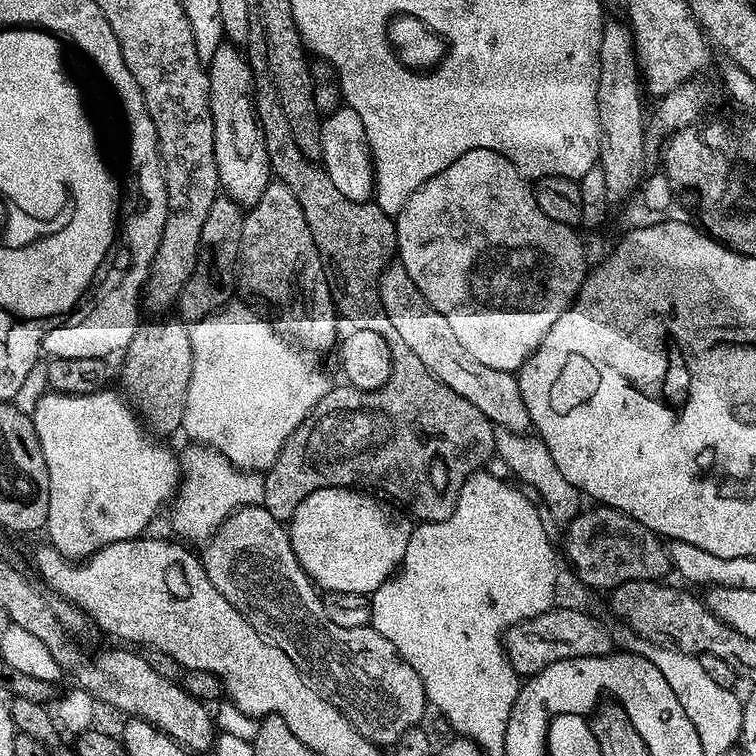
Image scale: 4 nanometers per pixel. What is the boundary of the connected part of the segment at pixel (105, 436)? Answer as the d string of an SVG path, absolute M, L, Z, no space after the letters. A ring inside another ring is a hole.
M53 390L45 392L44 396L38 402L38 406L32 413L32 425L40 439L42 446L42 454L46 458L46 470L50 474L50 510L48 511L48 523L46 525L46 533L50 539L51 547L57 548L65 558L87 558L93 556L99 548L110 546L114 542L122 542L123 540L135 540L143 537L144 532L148 528L148 523L156 516L160 504L164 504L175 497L182 473L180 471L180 461L177 453L172 453L167 448L167 443L161 442L159 439L150 435L149 429L142 423L139 415L134 411L133 405L119 391L110 392L103 390L92 393L78 393L72 395L70 393L62 393Z

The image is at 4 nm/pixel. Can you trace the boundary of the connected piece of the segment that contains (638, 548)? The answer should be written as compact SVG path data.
M592 506L592 509L581 511L580 515L575 516L573 520L567 523L566 528L568 528L568 533L564 536L564 552L562 548L562 556L572 563L572 568L576 571L576 576L585 584L588 588L605 588L605 590L611 590L616 588L619 584L625 584L628 580L654 580L659 581L664 578L667 572L671 573L673 571L672 560L668 556L668 550L665 541L661 537L657 536L655 532L652 532L646 526L642 526L642 522L638 522L634 518L630 518L625 514L625 512L620 512L616 508L605 508L603 506Z

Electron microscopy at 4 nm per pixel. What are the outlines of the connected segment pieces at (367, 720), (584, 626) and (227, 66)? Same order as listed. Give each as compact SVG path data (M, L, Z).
M251 504L245 508L239 508L238 511L232 512L222 522L219 530L206 541L203 545L202 563L206 574L210 578L210 582L218 590L218 594L222 594L226 599L239 610L248 619L250 626L254 626L254 630L260 633L264 639L278 646L278 650L282 650L282 654L286 654L286 658L290 658L290 662L294 662L294 666L314 685L317 692L321 696L325 696L335 708L344 713L344 717L354 726L354 730L358 730L358 734L362 734L362 738L366 738L371 744L377 746L395 746L398 738L402 738L402 734L406 734L408 728L415 728L421 723L420 719L424 716L424 711L429 711L428 694L424 690L422 678L418 678L418 674L414 670L414 666L410 666L410 662L406 662L402 656L398 654L398 650L387 640L382 634L378 634L376 629L371 626L360 628L347 628L346 626L338 626L332 622L327 616L325 601L322 599L321 593L317 591L311 580L304 572L304 568L298 562L298 558L292 549L292 539L288 536L288 528L281 521L274 518L274 514L270 514L270 510L266 510L258 504Z
M553 607L541 616L518 622L508 629L503 638L504 651L514 670L521 677L535 676L546 666L559 660L573 660L583 656L607 656L614 648L614 636L607 632L598 621L576 608Z
M225 42L214 50L214 58L207 61L208 97L210 110L214 122L214 158L218 166L218 178L223 195L241 206L251 206L262 198L270 183L270 165L266 146L264 145L264 132L260 129L260 121L256 119L256 102L254 77L245 53L237 45Z

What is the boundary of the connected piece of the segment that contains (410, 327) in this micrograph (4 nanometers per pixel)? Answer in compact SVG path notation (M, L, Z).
M389 263L380 275L380 297L386 318L390 318L390 323L397 328L406 346L422 358L422 366L426 366L436 380L440 380L454 394L466 398L466 402L478 406L478 410L482 410L482 414L486 414L488 421L497 429L524 434L532 428L530 410L526 410L526 402L522 402L519 379L511 372L490 370L490 366L482 366L482 362L475 360L464 349L462 342L458 342L454 330L450 330L450 322L446 322L446 318L442 318L430 302L426 302L422 290L418 290L414 278L410 278L403 264Z

